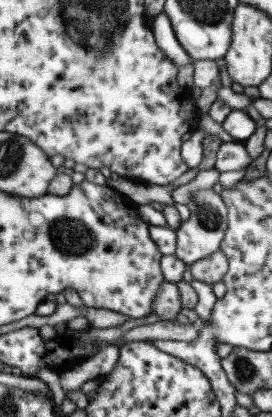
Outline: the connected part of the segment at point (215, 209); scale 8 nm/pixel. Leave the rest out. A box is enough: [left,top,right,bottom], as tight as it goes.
[175,186,228,265]

